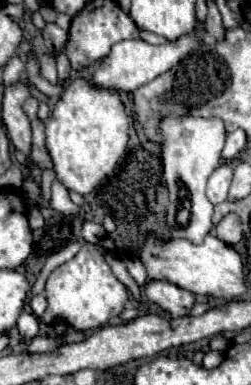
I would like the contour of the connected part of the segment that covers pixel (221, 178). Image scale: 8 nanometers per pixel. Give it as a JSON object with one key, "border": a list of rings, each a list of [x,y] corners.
{"border":[[[219,166],[211,174],[209,184],[207,184],[207,198],[213,204],[219,204],[219,202],[225,202],[227,200],[227,192],[229,192],[231,178],[233,178],[233,170],[229,166]]]}

